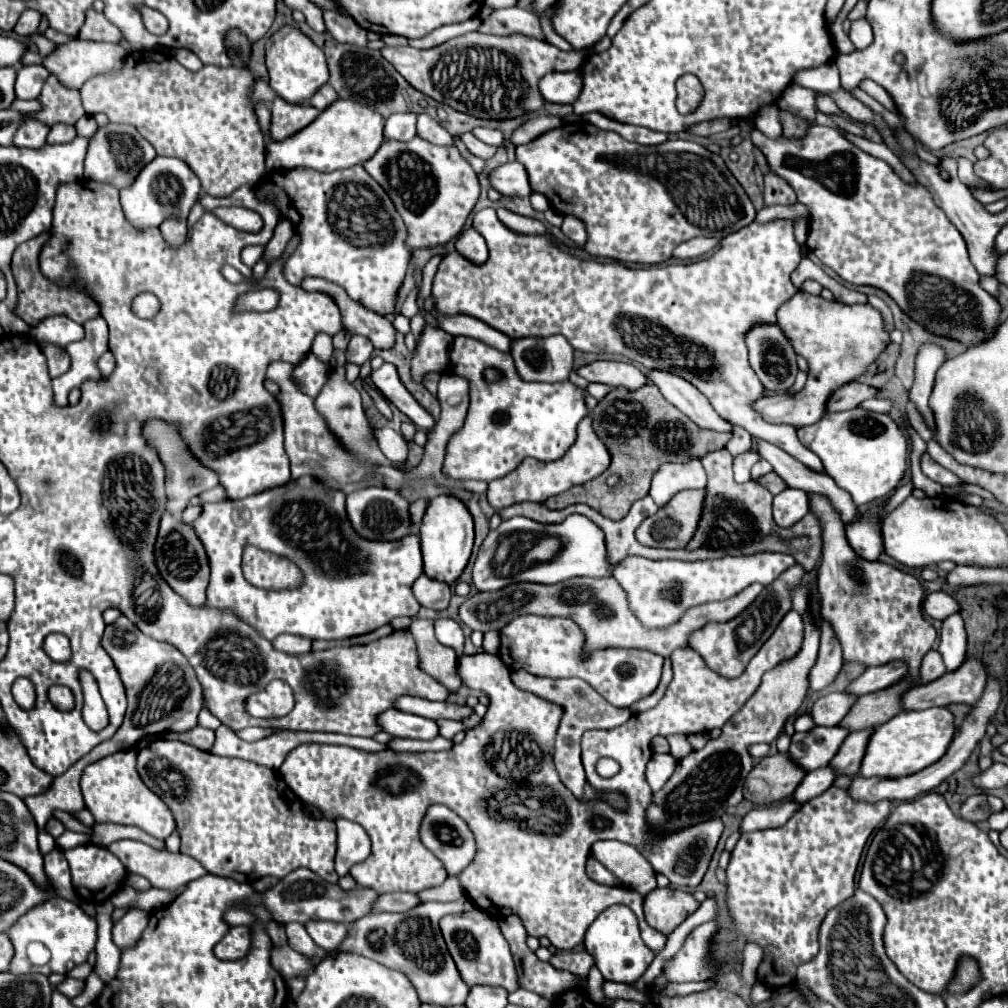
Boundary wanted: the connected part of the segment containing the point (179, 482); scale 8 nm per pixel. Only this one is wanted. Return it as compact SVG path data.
M151 418L149 422L145 422L143 426L143 436L147 440L147 444L159 454L163 466L165 466L165 484L173 486L175 488L169 488L169 498L167 498L167 504L165 504L165 510L171 512L171 514L181 514L181 510L187 506L189 498L193 496L199 496L203 490L207 488L213 488L219 484L219 476L215 470L209 470L207 466L203 466L195 456L193 452L189 450L187 442L183 440L181 436L181 430L175 428L175 424L169 424L169 422L163 422L163 420L155 420Z

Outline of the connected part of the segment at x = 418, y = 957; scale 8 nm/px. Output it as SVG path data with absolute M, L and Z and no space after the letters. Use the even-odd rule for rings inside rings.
M469 898L457 900L457 902L425 902L419 904L407 912L397 914L385 914L385 912L371 912L363 918L359 918L351 930L349 938L345 938L345 946L337 952L355 952L365 958L371 958L383 966L391 966L393 970L401 970L409 982L415 986L419 1000L433 1004L433 1006L455 1006L465 1004L465 998L469 994L469 986L461 980L453 958L447 952L445 940L441 938L439 920L445 914L471 910L473 902ZM419 962L427 962L427 968Z

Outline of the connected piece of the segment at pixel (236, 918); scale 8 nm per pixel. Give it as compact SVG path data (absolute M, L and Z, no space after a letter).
M233 908L233 910L229 910L227 914L225 914L225 920L231 924L231 926L239 926L239 924L245 924L245 926L249 926L249 924L253 924L253 914L249 914L249 912L245 912L245 910L239 910L239 908Z

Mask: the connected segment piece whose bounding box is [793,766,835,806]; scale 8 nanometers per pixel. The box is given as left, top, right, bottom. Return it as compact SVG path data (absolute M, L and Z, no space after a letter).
M829 766L809 772L803 778L803 782L797 786L797 790L793 792L793 802L797 802L799 806L809 802L811 798L823 794L833 784L833 780L835 780L835 774L833 774L833 770Z

